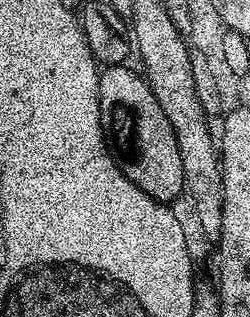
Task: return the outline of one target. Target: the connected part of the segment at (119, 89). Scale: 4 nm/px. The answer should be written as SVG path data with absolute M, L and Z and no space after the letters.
M125 64L106 67L99 75L99 110L101 129L115 153L119 170L143 194L158 202L172 202L184 189L183 158L179 142L163 106L149 88L140 71L132 72Z

